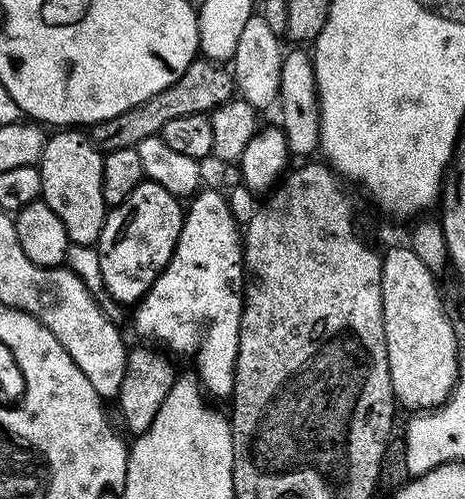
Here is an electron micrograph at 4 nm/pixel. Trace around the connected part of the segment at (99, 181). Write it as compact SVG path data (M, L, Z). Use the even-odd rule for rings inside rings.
M61 128L56 132L50 133L45 140L45 147L43 148L41 161L39 163L39 169L41 171L41 197L40 201L47 204L47 208L51 208L51 212L55 212L55 216L59 216L59 220L63 220L63 228L67 228L67 236L70 243L74 246L92 246L96 247L99 236L103 232L103 224L105 223L105 216L107 213L107 207L103 200L103 154L98 150L90 140L88 133L82 132L77 128Z

